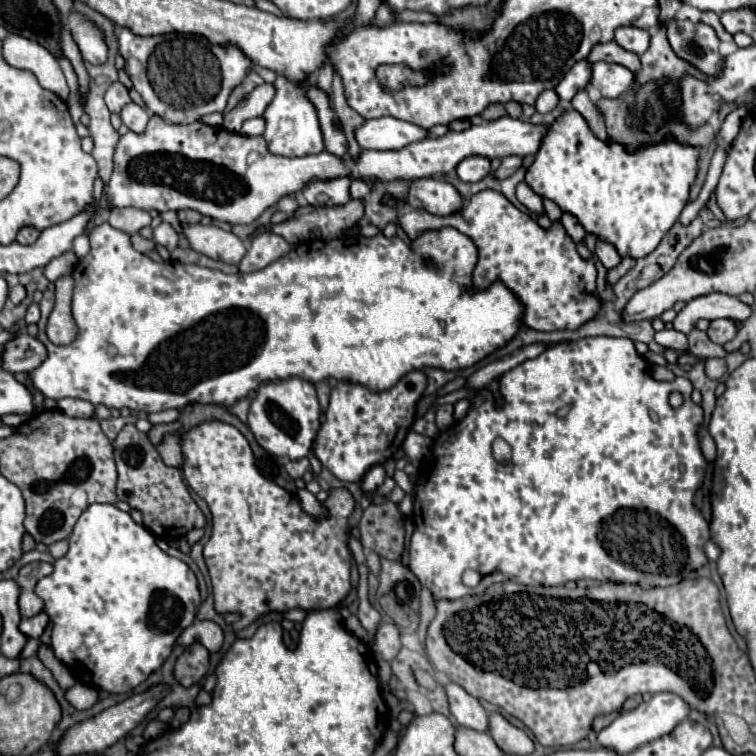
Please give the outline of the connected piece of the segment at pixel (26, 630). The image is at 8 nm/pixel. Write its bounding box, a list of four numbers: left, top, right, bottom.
[20,611,48,639]

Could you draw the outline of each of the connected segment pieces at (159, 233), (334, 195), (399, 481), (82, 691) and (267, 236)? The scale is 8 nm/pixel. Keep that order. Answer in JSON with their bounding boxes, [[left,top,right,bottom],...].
[[154,221,178,251],[302,177,350,205],[394,471,414,495],[66,683,98,709],[238,233,290,273]]

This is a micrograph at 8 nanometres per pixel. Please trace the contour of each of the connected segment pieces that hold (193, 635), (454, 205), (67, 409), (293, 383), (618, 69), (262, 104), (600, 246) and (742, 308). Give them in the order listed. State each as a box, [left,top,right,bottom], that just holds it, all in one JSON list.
[[178,621,222,653],[408,177,462,215],[58,397,96,419],[248,377,320,459],[590,63,634,97],[224,83,274,133],[596,241,622,269],[672,293,752,335]]

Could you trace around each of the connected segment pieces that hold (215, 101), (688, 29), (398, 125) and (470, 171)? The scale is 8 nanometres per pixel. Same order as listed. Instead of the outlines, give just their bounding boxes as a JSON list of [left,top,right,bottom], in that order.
[[118,29,252,125],[668,21,724,77],[354,117,426,149],[456,157,490,183]]

